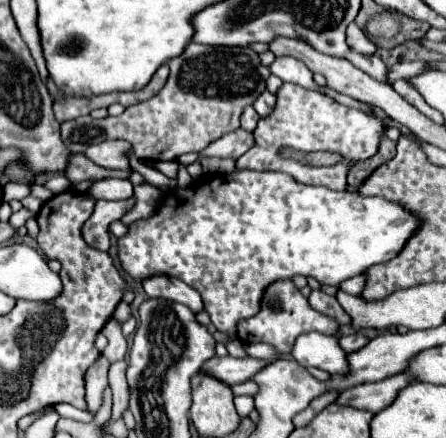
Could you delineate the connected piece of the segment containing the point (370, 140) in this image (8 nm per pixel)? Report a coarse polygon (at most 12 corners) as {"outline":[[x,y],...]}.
{"outline":[[284,83],[238,169],[346,189],[344,163],[306,167],[280,147],[378,151],[380,119]]}

